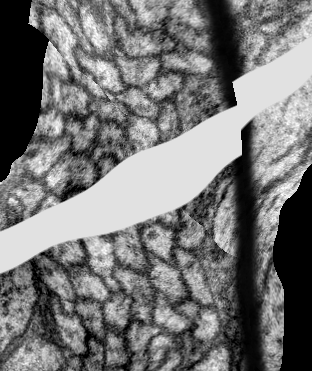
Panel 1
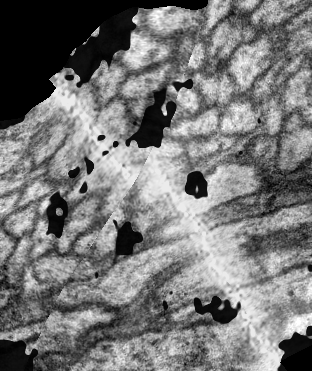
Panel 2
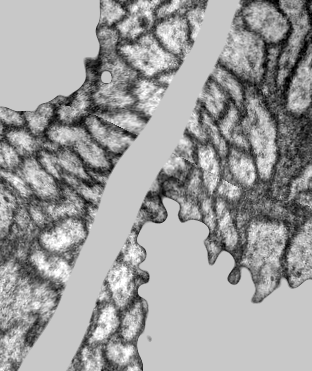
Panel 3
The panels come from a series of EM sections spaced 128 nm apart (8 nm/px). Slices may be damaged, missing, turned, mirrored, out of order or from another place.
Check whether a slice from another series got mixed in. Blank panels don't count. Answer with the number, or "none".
none

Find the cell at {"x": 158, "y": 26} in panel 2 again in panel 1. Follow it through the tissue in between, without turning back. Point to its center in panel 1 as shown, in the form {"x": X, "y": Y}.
{"x": 74, "y": 100}

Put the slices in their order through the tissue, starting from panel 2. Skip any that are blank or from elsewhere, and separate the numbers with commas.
2, 1, 3

